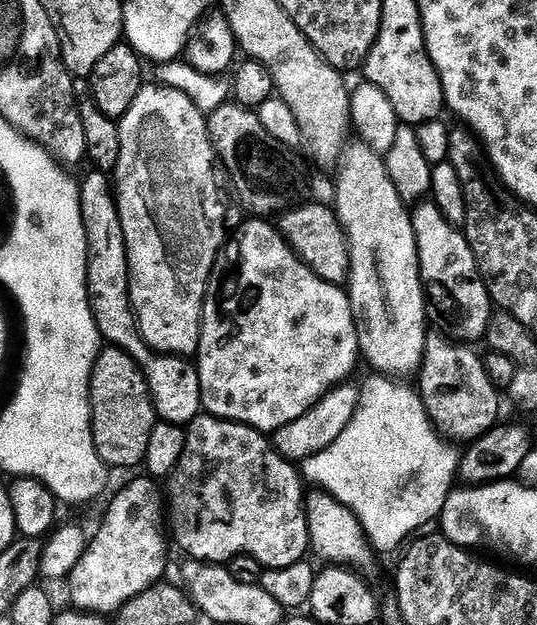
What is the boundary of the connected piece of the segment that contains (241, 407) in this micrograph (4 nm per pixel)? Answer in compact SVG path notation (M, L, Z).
M249 218L241 228L241 277L237 280L237 293L233 300L225 304L229 312L237 315L237 328L209 328L202 327L201 341L197 347L195 367L198 374L199 386L201 387L201 406L210 416L217 416L220 420L234 420L237 424L246 424L258 432L272 434L277 429L295 422L307 410L311 410L316 404L334 388L344 385L345 380L353 372L357 360L359 364L359 349L357 347L357 323L353 320L353 311L349 305L349 298L344 287L329 284L320 280L304 262L298 257L293 248L285 243L280 227L276 223L265 218Z

